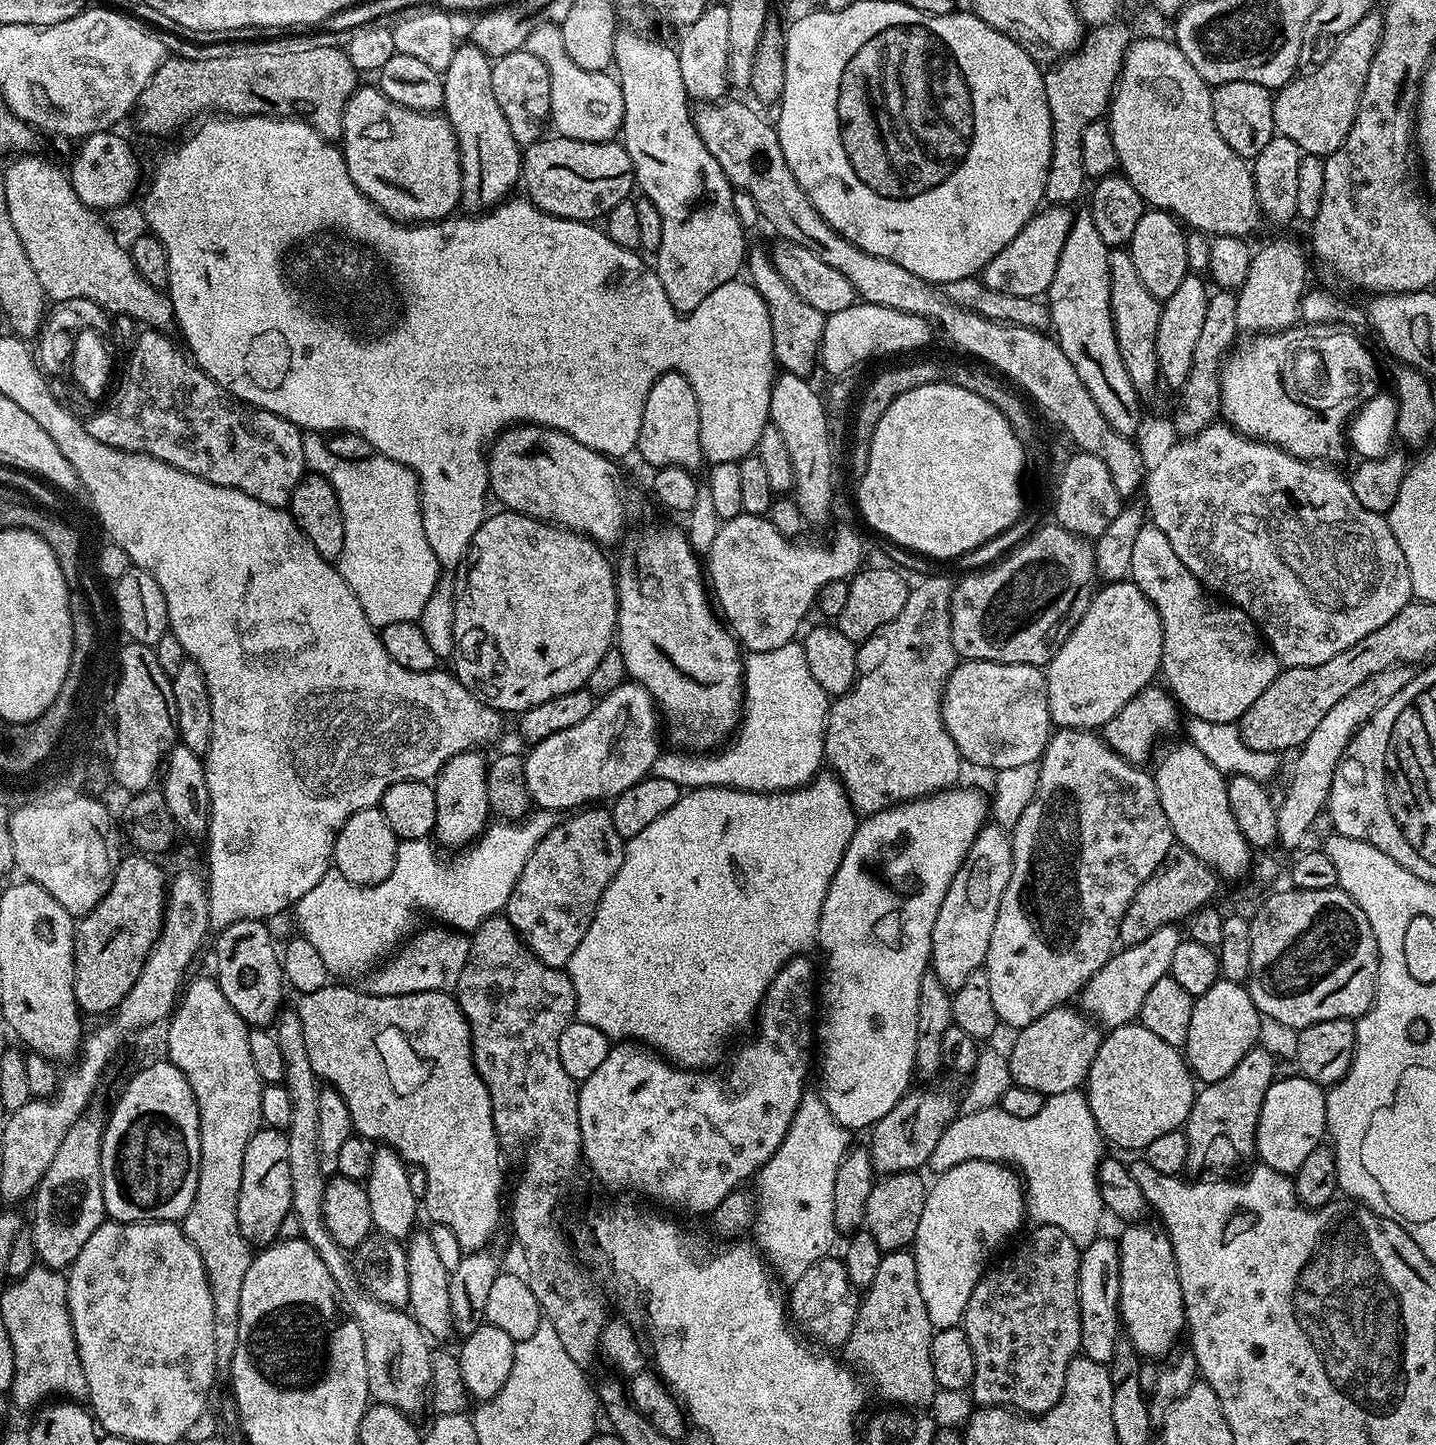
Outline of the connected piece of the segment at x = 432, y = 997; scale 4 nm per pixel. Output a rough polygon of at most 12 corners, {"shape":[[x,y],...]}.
{"shape":[[451,991],[294,1004],[355,1135],[426,1170],[465,1253],[502,1149]]}

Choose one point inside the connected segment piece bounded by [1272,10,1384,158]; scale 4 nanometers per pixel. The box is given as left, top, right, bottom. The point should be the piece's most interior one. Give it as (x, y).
(1315, 111)

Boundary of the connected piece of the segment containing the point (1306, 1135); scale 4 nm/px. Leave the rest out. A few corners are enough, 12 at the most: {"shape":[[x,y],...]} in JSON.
{"shape":[[1273,1080],[1258,1114],[1259,1163],[1295,1174],[1327,1126],[1325,1089]]}

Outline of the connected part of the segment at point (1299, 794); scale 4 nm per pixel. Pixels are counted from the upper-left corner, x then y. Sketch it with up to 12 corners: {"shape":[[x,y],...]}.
{"shape":[[1413,669],[1374,674],[1295,753],[1276,809],[1279,847],[1299,849],[1325,811],[1346,746]]}

